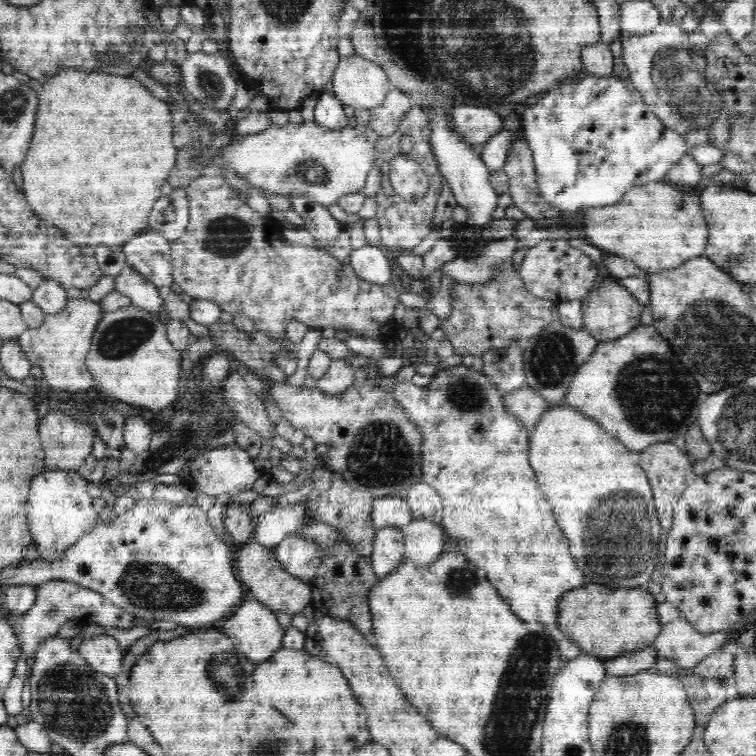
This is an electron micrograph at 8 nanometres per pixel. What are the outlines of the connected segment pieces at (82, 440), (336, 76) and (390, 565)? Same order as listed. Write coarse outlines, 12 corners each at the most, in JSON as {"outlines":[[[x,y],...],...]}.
{"outlines":[[[62,411],[41,420],[45,469],[76,471],[93,428]],[[356,54],[339,59],[336,98],[380,106],[393,88],[380,65]],[[398,526],[378,530],[369,562],[382,578],[405,559]]]}

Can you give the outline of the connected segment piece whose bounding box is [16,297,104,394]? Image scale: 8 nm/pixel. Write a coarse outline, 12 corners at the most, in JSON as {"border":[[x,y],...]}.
{"border":[[70,299],[16,338],[50,388],[95,388],[85,360],[103,314]]}

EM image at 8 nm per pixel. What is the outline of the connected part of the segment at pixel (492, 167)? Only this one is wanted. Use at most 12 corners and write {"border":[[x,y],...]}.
{"border":[[503,128],[479,147],[491,173],[503,168],[519,130]]}

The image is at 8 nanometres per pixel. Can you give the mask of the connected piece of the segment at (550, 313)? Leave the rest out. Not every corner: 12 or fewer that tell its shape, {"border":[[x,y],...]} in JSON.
{"border":[[511,258],[492,282],[458,283],[438,327],[481,357],[559,320]]}

